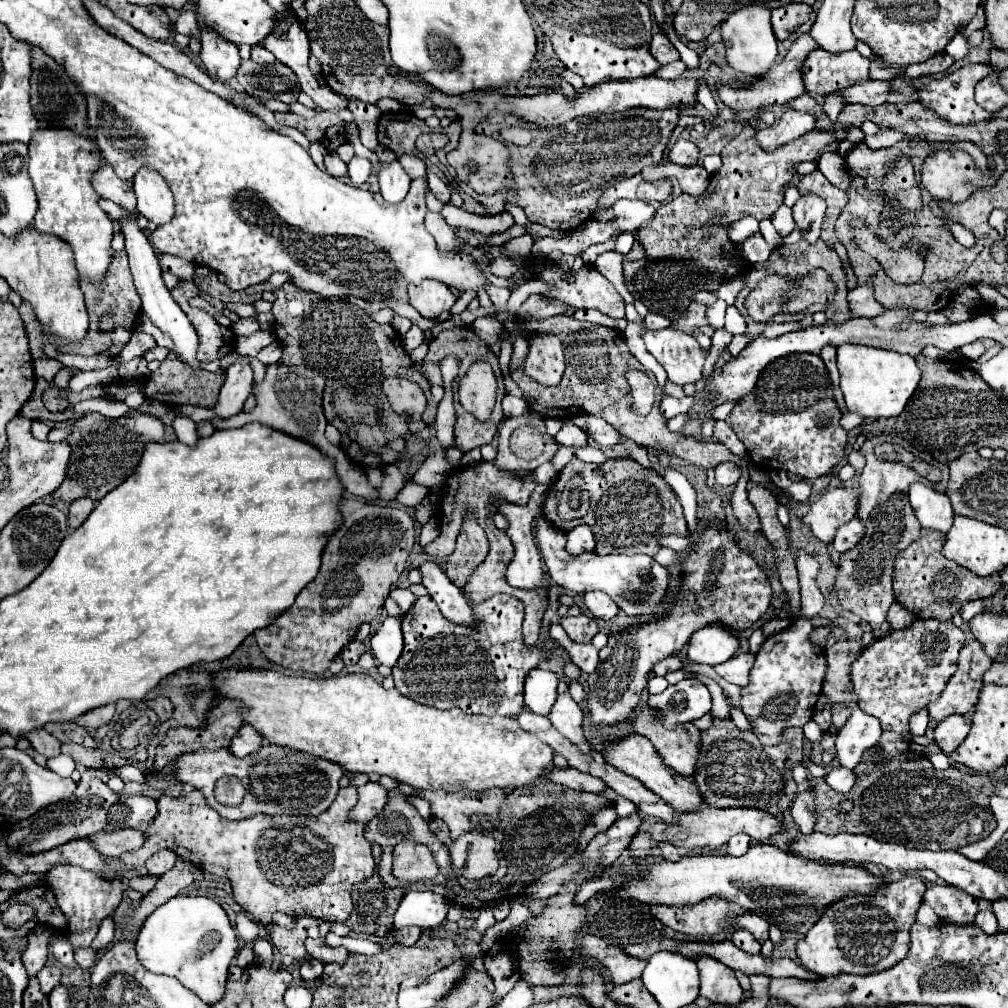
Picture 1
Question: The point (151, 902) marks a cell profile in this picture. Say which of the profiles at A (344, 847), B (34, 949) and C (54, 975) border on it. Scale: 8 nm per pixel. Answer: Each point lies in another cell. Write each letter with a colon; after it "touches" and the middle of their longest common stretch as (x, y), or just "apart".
A: touches (189, 861)
B: apart
C: apart

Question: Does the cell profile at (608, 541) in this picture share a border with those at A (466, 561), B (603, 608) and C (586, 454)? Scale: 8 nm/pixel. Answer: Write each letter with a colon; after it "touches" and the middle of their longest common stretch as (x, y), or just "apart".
A: apart
B: apart
C: touches (588, 461)

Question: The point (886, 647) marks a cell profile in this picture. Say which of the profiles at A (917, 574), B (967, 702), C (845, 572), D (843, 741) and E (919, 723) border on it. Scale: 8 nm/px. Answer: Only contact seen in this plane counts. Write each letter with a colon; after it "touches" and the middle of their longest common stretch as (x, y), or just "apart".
A: touches (934, 619)
B: touches (951, 676)
C: touches (883, 635)
D: touches (866, 711)
E: touches (911, 716)

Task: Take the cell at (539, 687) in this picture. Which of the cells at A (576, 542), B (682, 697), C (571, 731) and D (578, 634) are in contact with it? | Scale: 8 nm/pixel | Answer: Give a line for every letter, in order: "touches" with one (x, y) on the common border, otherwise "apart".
A: apart
B: apart
C: touches (556, 697)
D: apart

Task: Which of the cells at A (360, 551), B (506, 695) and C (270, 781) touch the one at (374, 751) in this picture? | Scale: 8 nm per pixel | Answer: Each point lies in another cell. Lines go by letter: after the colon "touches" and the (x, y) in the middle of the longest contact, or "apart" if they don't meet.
A: touches (300, 673)
B: touches (450, 707)
C: touches (307, 753)

